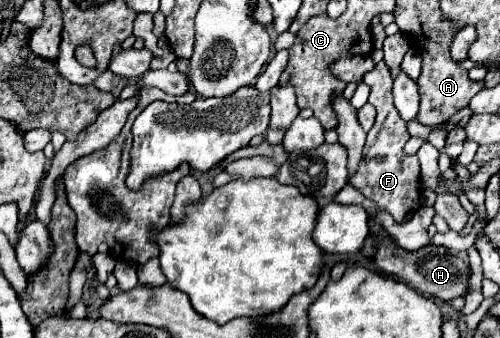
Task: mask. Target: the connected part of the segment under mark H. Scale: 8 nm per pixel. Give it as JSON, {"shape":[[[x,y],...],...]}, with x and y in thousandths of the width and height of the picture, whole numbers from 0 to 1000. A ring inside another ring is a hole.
{"shape":[[[738,651],[738,675],[742,686],[758,692],[754,704],[754,757],[750,757],[750,781],[754,793],[774,811],[774,817],[794,817],[794,828],[818,840],[822,852],[830,852],[842,870],[858,870],[870,876],[886,893],[902,888],[902,882],[926,882],[938,870],[938,822],[942,822],[942,793],[930,787],[930,775],[906,751],[898,751],[886,728],[870,728],[870,722],[854,722],[834,746],[814,746],[806,734],[798,734],[790,716],[782,716],[782,704],[774,698],[770,680],[762,680],[758,663],[750,663],[746,651]]]}

